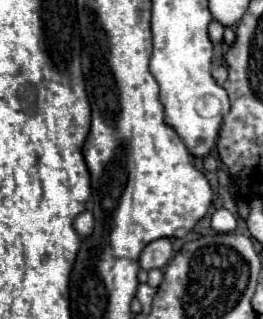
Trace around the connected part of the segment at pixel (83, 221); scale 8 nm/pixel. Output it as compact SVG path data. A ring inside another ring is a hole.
M83 211L77 219L75 219L75 231L81 235L81 237L89 237L89 233L93 233L93 213L91 211Z

